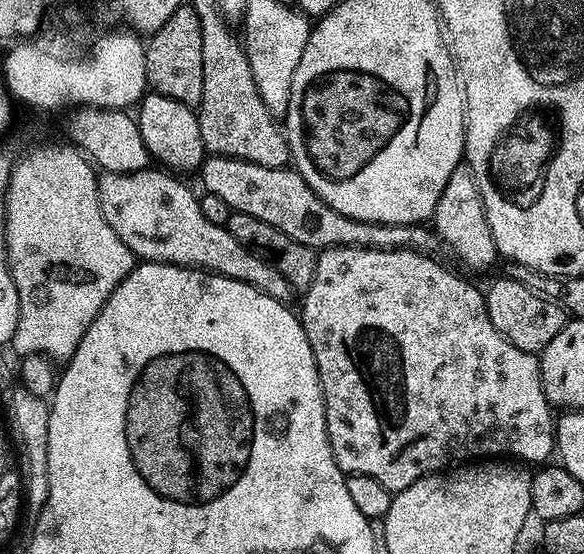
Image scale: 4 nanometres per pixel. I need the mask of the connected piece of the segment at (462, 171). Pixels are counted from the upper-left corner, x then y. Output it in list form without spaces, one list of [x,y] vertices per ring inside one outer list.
[[[461,164],[449,176],[437,200],[433,229],[440,243],[444,247],[448,246],[471,270],[487,270],[494,264],[495,258],[500,257],[499,249],[493,240],[493,232],[489,228],[489,220],[485,216],[481,192],[466,165]]]

